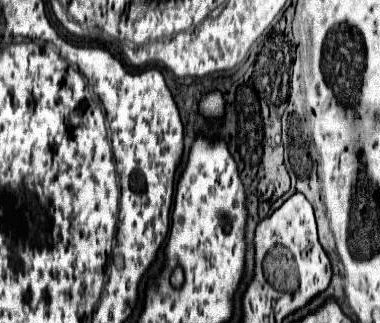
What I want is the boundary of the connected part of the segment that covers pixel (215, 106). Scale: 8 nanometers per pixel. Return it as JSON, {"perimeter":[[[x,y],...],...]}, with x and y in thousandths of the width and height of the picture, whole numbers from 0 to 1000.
{"perimeter":[[[553,285],[526,310],[526,347],[542,365],[579,365],[589,353],[589,310],[579,285]]]}

